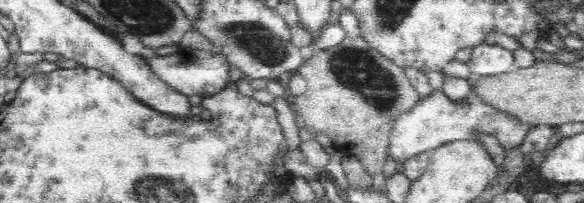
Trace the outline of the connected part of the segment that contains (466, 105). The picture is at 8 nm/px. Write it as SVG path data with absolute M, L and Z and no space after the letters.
M471 88L468 96L460 102L451 100L442 89L433 89L418 100L416 106L404 112L391 128L388 154L399 163L421 152L428 152L452 141L476 141L481 144L483 136L494 135L504 152L517 149L536 124L523 122L517 116L502 112L491 104L479 100L477 92Z

